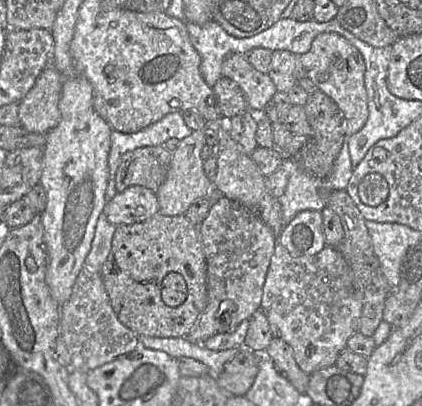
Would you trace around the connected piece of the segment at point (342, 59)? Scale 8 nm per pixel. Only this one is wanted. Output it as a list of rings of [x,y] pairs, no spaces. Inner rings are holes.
[[[335,32],[317,35],[310,50],[298,56],[294,70],[294,76],[297,80],[310,79],[319,91],[335,102],[344,116],[347,137],[359,131],[368,119],[364,74],[365,63],[360,52],[348,40]]]

